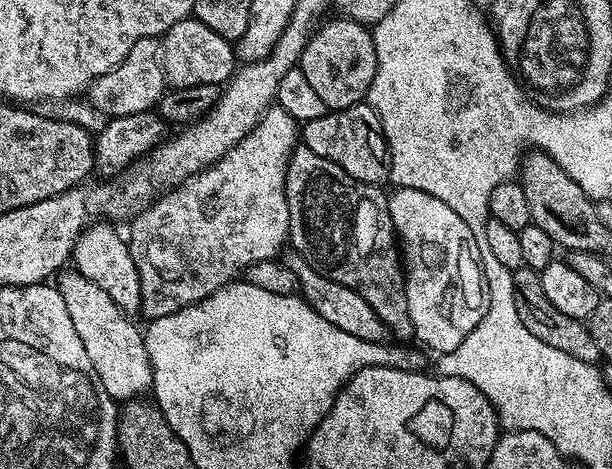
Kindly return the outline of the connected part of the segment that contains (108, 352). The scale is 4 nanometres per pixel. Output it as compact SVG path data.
M77 270L63 271L57 280L60 298L64 298L64 306L68 306L72 326L76 326L76 334L80 334L84 350L92 366L96 366L96 374L100 374L104 390L108 390L108 394L118 402L130 402L135 398L145 397L142 395L145 392L147 395L154 387L154 375L143 329L137 328L130 321L133 319L122 312L120 306L112 302L112 298L108 298L105 290L100 290L96 282L88 282L88 278L84 278Z

